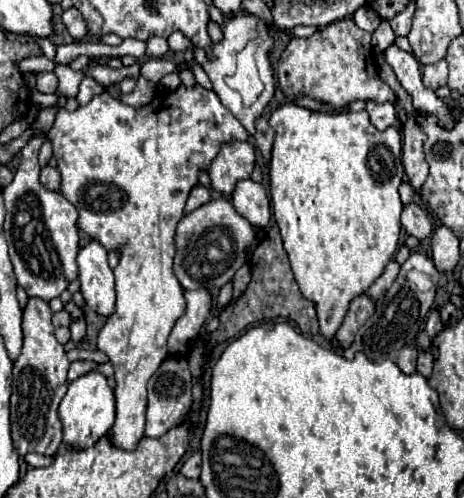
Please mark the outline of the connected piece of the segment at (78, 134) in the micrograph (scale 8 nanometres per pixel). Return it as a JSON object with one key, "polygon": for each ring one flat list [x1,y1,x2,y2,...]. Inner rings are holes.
{"polygon":[[180,85,176,91,168,93,168,95,162,95,148,103,146,107,140,107,140,109,134,109,118,99,114,99,112,95,108,95,106,91,96,95,88,105,80,105,76,111,66,111,64,107,58,107,58,113,56,113,56,119,54,119,54,125,52,129,48,131,48,141,52,143,52,149,54,149,54,157,58,161,58,171,60,171,60,177,62,177,62,183,60,183,60,193,76,207,78,211,78,227,82,231,88,233,90,239,98,239,108,251,114,251,114,249,120,249,122,251,122,257,120,257,120,263,118,267,114,269,114,275,116,275,116,307,114,307,114,313,108,317,106,325,102,327,100,335,98,335,98,349,104,351,114,367,114,379,116,379,116,387,114,387,114,395,116,395,116,421,112,425,112,429,108,431,108,437,112,441,114,447,120,447,120,449,126,449,126,451,132,451,136,449,138,441,144,437,144,415,146,415,146,383,148,379,156,373,156,369,160,367,160,363,166,359,166,341,168,341,168,335,174,327,174,323,180,319,180,315,184,315,186,311,186,301,184,301,184,289,180,287,178,279,174,277,172,273,172,259,174,259,174,229,178,225,178,221,184,217,184,203,188,199,188,193,190,189,198,183,198,171,200,169,208,169,208,165,212,163,212,159,216,157,218,149,220,149,220,143,226,143,226,141,246,141,248,139,248,133,246,129,240,125,240,121,220,103,218,95,214,91,206,91,202,89,200,85,194,85,194,87,184,87]]}

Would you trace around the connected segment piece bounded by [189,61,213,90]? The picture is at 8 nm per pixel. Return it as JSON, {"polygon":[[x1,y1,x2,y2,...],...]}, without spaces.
{"polygon":[[190,61,189,65,192,67,192,71,195,70,195,72,192,73,195,77,196,82,200,84,202,87,208,90,212,90,212,84,203,68,194,61]]}

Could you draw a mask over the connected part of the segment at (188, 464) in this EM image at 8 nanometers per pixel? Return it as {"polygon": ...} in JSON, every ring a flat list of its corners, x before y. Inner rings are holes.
{"polygon":[[194,453,194,455,190,455,190,457,184,461,184,465,182,465,180,473,182,473,184,477,198,479,198,477,200,477,200,453]]}

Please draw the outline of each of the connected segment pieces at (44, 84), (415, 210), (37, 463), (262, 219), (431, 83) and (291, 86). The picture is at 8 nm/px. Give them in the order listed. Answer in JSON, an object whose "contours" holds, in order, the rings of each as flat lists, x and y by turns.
{"contours":[[[48,71,48,73,34,73,34,77,36,77,36,87,40,89,40,92,45,94,56,92,58,77,52,71]],[[414,201,404,205,402,209,402,227,418,237,418,239,424,239,432,233,432,219,428,215,428,211,424,211,420,205,416,205]],[[28,453,24,459,26,459,26,463,30,467,46,467,46,465,52,463,54,457,46,457,46,455,38,455,38,453]],[[240,179,232,193,234,209,254,227,266,227,270,221,270,201,264,187,252,179]],[[442,59,438,63,432,63,432,65,424,65,422,81,428,89,434,89,434,91,438,87,446,85,446,81,448,81,448,63,446,63,446,59]],[[350,17,334,21,306,39,292,39,278,63,278,83,288,99,308,95,332,107,344,107,352,101,396,103,394,91,380,79,372,55,370,33,362,31]]]}

